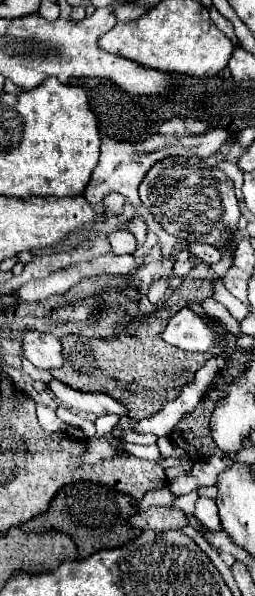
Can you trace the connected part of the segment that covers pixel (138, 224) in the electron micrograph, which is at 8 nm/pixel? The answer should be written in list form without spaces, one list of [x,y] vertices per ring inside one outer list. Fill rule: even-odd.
[[[135,217],[135,219],[131,219],[129,223],[127,223],[127,227],[125,227],[129,233],[133,233],[135,235],[135,239],[137,239],[137,247],[141,247],[143,243],[145,243],[145,235],[147,235],[147,225],[145,225],[145,219],[143,217]]]

